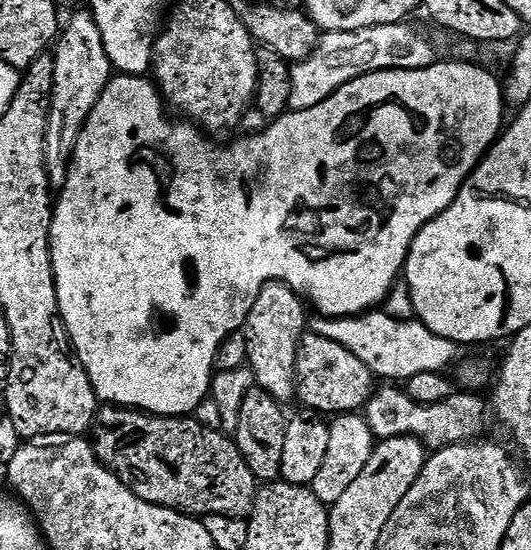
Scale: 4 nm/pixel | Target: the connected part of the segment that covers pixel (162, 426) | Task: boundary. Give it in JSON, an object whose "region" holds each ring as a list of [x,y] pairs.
{"region":[[[103,404],[94,418],[92,444],[99,461],[140,499],[199,518],[211,513],[242,519],[253,512],[260,485],[254,480],[248,463],[244,463],[237,444],[222,435],[219,430],[204,427],[196,419],[156,417],[153,413],[143,413],[129,407]]]}

